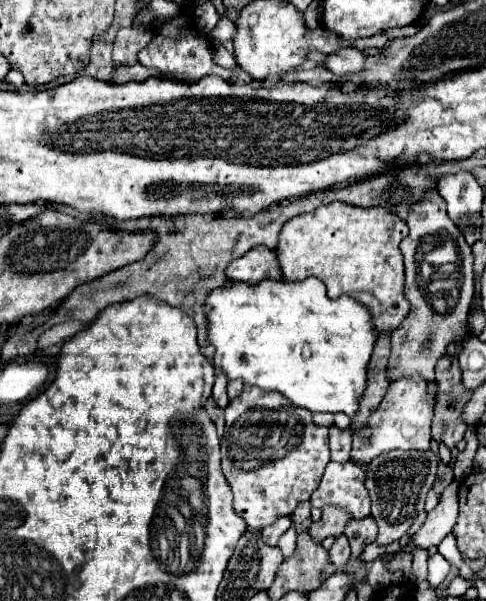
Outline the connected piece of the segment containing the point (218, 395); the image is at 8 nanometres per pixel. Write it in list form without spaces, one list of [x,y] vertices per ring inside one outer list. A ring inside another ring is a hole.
[[[220,371],[216,375],[216,383],[214,383],[214,389],[212,389],[212,399],[218,403],[218,407],[226,409],[228,405],[228,395],[226,395],[226,383],[228,383],[228,377]]]

